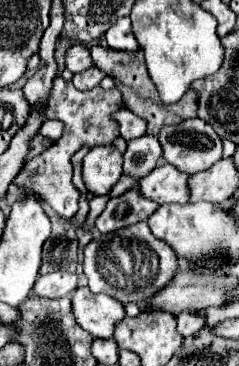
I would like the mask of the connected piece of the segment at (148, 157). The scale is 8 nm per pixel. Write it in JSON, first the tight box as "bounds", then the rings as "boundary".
{"bounds":[124,134,160,178],"boundary":[[[146,134],[142,138],[130,140],[128,150],[124,152],[124,174],[142,178],[152,172],[152,168],[156,168],[160,156],[160,142],[154,136]]]}

